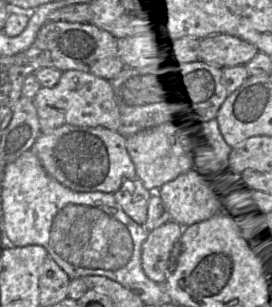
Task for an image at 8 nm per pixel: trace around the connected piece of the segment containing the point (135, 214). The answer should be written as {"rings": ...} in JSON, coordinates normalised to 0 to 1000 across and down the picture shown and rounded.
{"rings":[[[500,577],[460,586],[419,635],[474,707],[515,733],[533,730],[544,704],[544,661],[559,629],[529,609],[515,583]]]}

